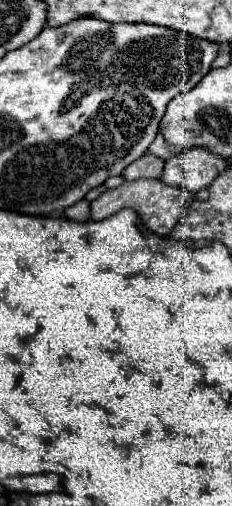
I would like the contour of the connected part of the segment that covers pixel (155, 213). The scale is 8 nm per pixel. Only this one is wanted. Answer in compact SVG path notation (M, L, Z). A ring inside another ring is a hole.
M138 179L138 181L122 183L116 189L108 189L98 199L94 199L90 203L90 221L106 219L118 213L120 209L132 209L142 219L142 225L148 231L152 231L158 237L166 237L172 233L172 229L180 221L180 215L184 213L184 207L188 203L192 203L192 195L186 191L180 191L178 187L168 187L166 183L160 183L158 179Z

